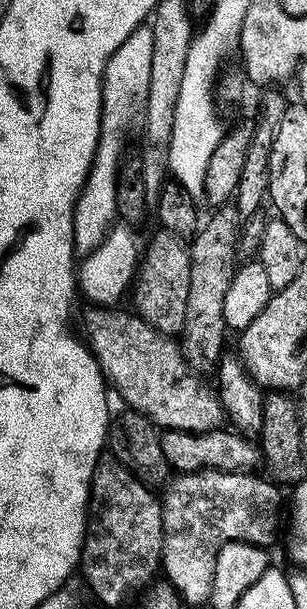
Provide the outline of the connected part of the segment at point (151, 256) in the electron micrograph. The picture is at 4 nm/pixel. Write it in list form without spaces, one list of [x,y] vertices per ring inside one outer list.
[[[165,230],[146,244],[132,284],[137,315],[163,336],[177,337],[188,314],[188,282],[190,281],[190,250],[181,237]]]

